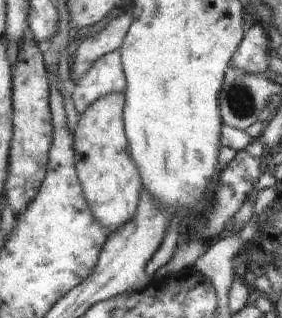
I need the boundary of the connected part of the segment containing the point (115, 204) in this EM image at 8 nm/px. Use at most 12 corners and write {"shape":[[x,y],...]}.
{"shape":[[124,92],[80,115],[74,164],[92,216],[114,232],[137,211]]}

